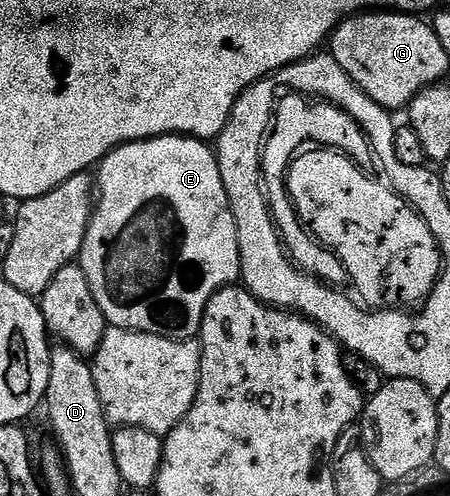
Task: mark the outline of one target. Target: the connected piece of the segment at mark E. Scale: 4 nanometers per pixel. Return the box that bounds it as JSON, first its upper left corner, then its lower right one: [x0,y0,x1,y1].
[78,134,243,342]

